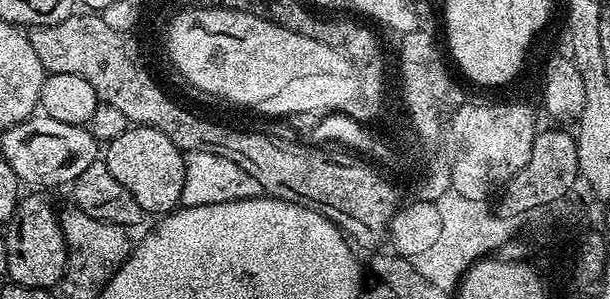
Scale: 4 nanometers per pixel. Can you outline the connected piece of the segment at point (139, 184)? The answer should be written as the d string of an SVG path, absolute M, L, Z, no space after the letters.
M132 124L117 139L106 142L105 160L113 179L126 187L129 195L141 203L144 214L166 215L183 200L185 163L183 150L177 148L173 139L148 125Z

